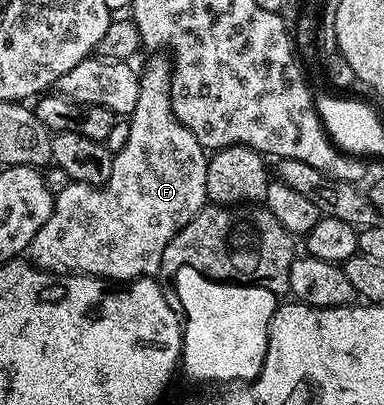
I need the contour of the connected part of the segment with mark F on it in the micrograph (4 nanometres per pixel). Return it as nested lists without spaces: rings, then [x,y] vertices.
[[[162,51],[151,52],[149,56],[150,58],[146,61],[146,70],[141,70],[138,78],[136,107],[128,117],[130,123],[128,143],[124,143],[122,150],[113,154],[114,162],[112,163],[111,178],[99,186],[85,185],[76,181],[71,181],[69,185],[61,186],[54,198],[54,210],[48,219],[48,223],[44,223],[44,227],[40,227],[40,231],[36,231],[36,235],[32,239],[28,250],[29,260],[37,265],[38,268],[45,269],[48,273],[87,273],[90,277],[101,277],[110,283],[129,283],[135,281],[137,277],[154,277],[162,268],[164,247],[168,247],[171,239],[208,203],[206,196],[206,162],[208,153],[196,139],[196,135],[192,135],[192,131],[188,131],[188,127],[181,125],[174,117],[172,103],[170,102],[171,58]]]

